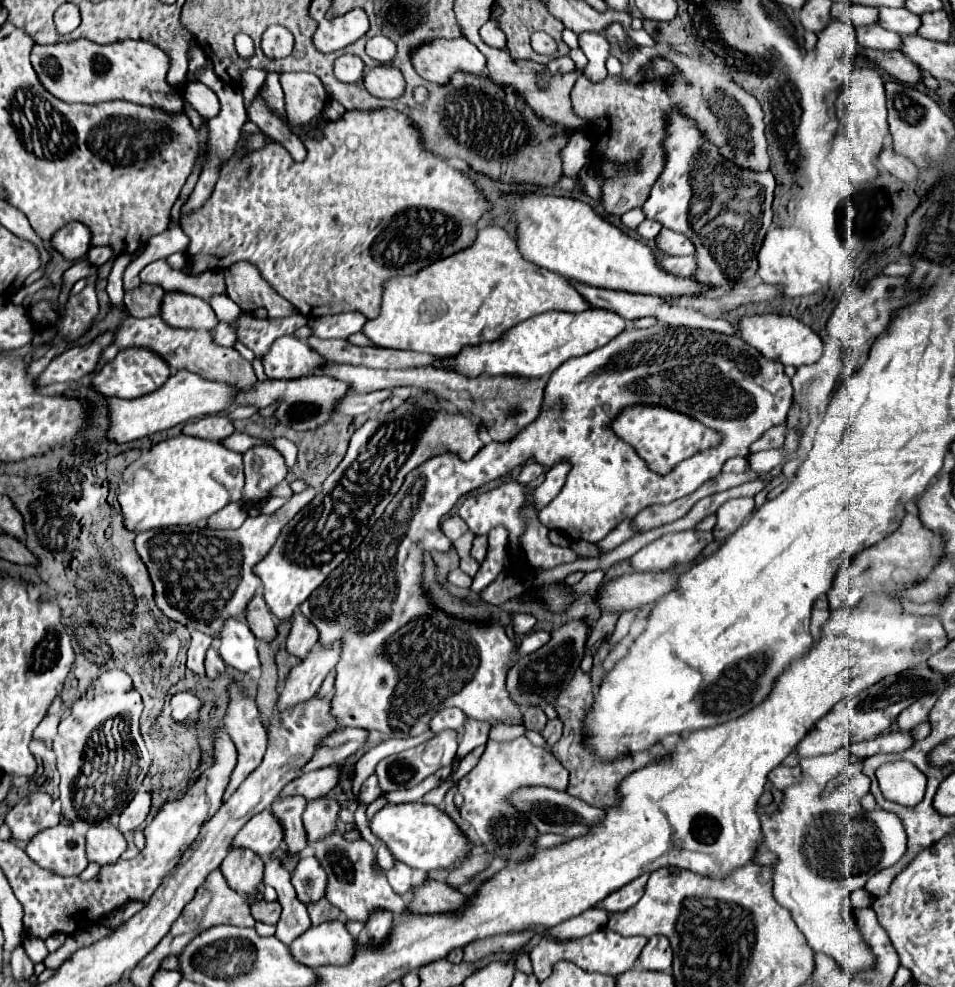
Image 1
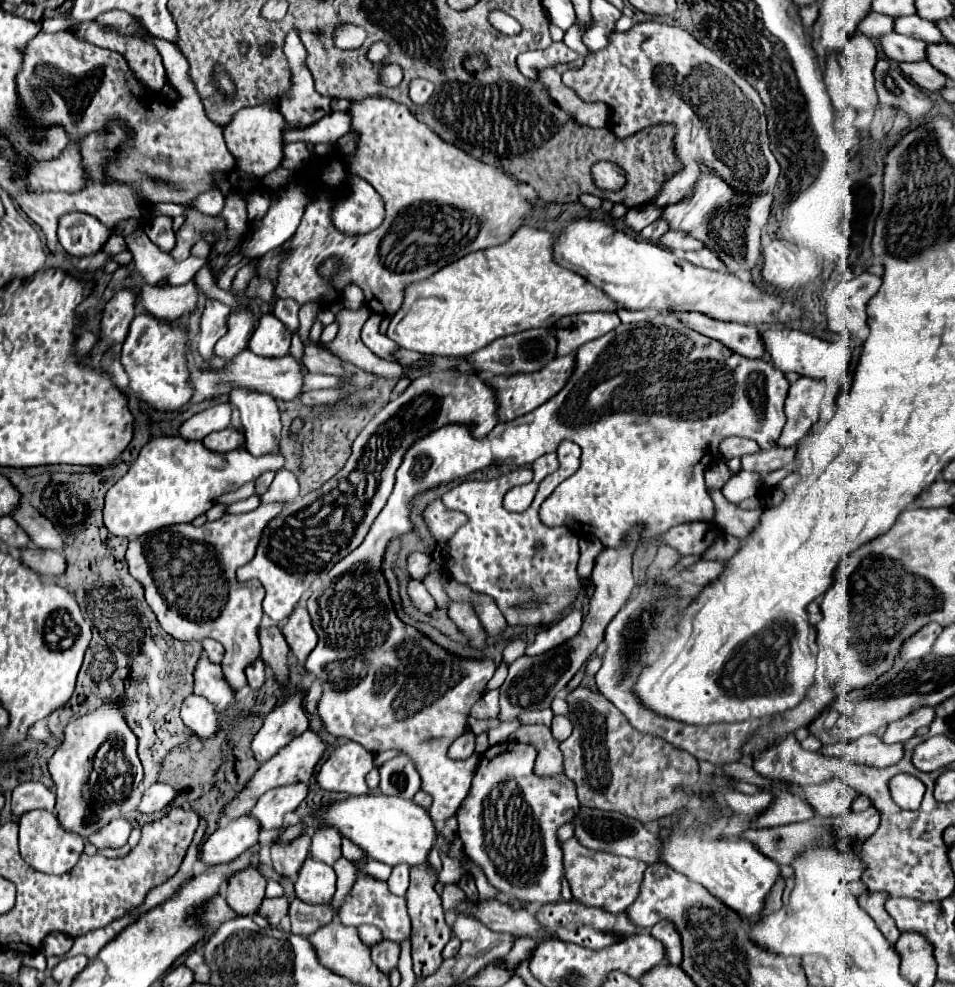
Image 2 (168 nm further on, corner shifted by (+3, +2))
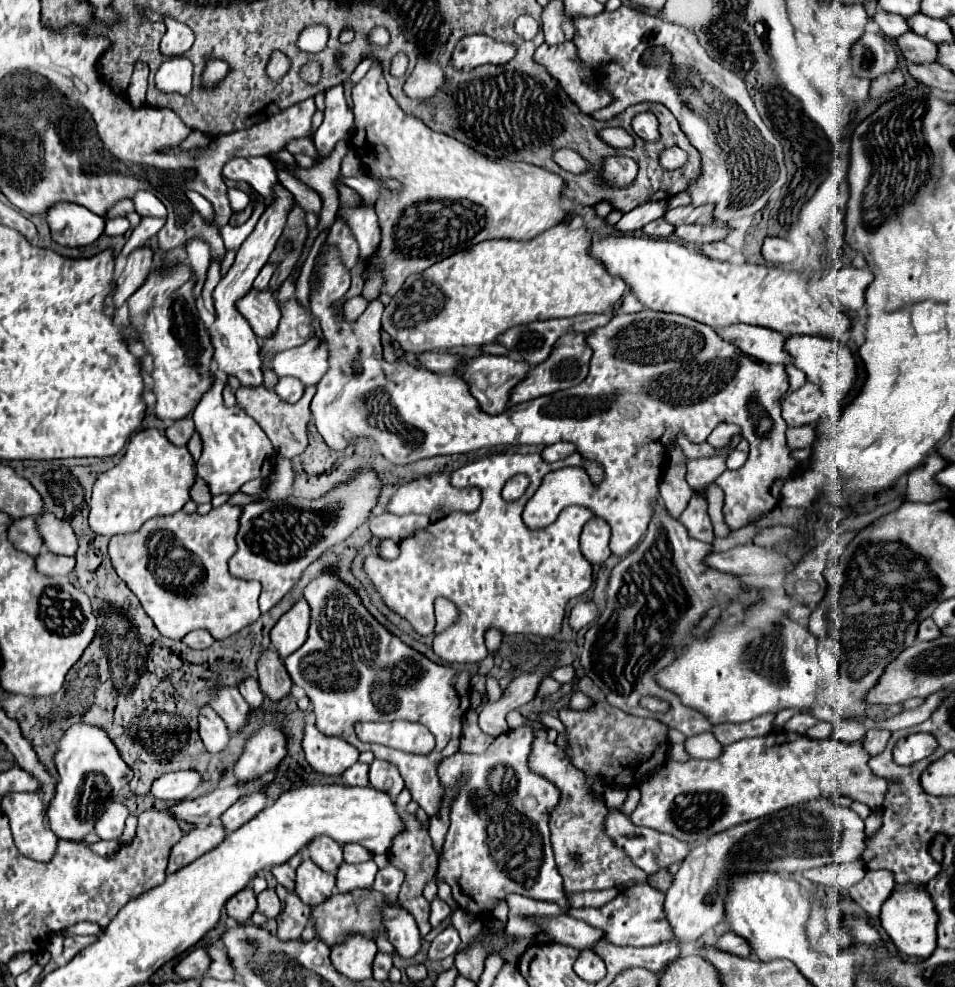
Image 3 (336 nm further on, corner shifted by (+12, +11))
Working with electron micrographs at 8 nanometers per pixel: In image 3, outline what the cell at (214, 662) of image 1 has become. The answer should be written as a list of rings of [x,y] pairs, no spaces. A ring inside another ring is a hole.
[[[193,630],[193,632],[189,632],[185,638],[183,638],[183,642],[185,644],[189,644],[191,648],[207,648],[207,646],[211,646],[213,644],[213,636],[207,632],[207,630]]]

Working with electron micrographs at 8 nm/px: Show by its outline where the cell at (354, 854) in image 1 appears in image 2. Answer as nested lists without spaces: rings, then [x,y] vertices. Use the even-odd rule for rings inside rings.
[[[358,873],[358,879],[356,879],[350,895],[346,897],[344,905],[340,907],[338,917],[342,919],[344,925],[348,925],[348,923],[374,925],[384,933],[384,937],[388,937],[394,943],[402,943],[402,941],[410,939],[410,931],[412,931],[412,923],[410,923],[410,917],[406,911],[406,899],[392,895],[384,881],[376,881],[362,873]]]

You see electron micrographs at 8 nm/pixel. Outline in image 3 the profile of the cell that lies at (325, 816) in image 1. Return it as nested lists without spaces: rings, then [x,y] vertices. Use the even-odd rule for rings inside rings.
[[[319,836],[319,838],[311,840],[307,844],[307,854],[319,868],[323,868],[331,874],[337,872],[339,864],[343,862],[341,846],[333,838],[325,838],[325,836]]]

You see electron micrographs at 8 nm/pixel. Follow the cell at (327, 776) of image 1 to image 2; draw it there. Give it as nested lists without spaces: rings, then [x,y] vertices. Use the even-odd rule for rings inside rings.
[[[306,783],[276,787],[260,797],[256,807],[250,811],[250,817],[254,817],[260,823],[262,831],[276,831],[282,827],[284,813],[294,811],[306,795],[308,795]]]

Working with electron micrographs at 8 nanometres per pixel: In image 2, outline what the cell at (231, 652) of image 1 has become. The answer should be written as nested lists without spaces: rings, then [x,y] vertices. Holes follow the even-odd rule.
[[[258,659],[254,661],[248,669],[246,669],[246,679],[248,679],[248,687],[250,689],[260,689],[266,683],[266,675],[264,675],[264,661]]]

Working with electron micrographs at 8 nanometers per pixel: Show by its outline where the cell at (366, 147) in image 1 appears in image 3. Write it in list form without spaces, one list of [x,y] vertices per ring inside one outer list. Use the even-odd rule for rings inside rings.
[[[373,64],[371,70],[361,78],[357,86],[351,90],[353,98],[353,114],[355,114],[355,132],[363,134],[363,140],[357,148],[363,154],[363,164],[369,168],[371,154],[375,156],[375,172],[373,176],[379,178],[395,178],[401,182],[401,190],[379,190],[379,200],[375,204],[379,226],[381,226],[381,242],[375,256],[369,260],[367,268],[363,270],[363,280],[371,274],[379,272],[383,278],[381,294],[395,296],[407,276],[419,274],[433,266],[435,262],[471,248],[483,240],[491,238],[511,238],[511,240],[529,240],[543,230],[551,228],[553,224],[563,222],[567,212],[561,208],[561,190],[563,180],[561,176],[547,172],[543,168],[535,168],[533,164],[511,162],[507,158],[487,158],[477,150],[471,150],[463,142],[431,130],[423,120],[407,116],[397,102],[391,98],[385,86],[385,78],[379,64]]]

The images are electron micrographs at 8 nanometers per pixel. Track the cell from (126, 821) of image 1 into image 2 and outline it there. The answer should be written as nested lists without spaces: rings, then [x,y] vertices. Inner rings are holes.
[[[154,783],[148,791],[144,791],[138,809],[142,813],[154,813],[154,811],[168,807],[174,801],[174,797],[176,797],[174,787],[170,787],[166,783]]]

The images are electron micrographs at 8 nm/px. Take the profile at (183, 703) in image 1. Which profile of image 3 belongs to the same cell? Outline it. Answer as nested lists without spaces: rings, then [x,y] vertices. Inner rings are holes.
[[[211,706],[199,708],[199,736],[209,752],[221,752],[229,742],[229,730]]]

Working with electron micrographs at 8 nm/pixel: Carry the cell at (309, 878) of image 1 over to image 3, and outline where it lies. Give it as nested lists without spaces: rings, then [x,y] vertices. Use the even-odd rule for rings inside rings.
[[[305,858],[297,868],[295,894],[309,906],[319,906],[325,902],[335,888],[335,876],[321,870],[315,862]]]

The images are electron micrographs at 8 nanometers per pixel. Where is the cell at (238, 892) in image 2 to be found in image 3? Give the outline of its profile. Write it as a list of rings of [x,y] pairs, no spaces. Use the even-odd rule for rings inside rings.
[[[245,886],[237,894],[233,894],[225,904],[227,916],[231,916],[237,922],[247,922],[255,912],[255,908],[257,908],[257,898],[251,886]]]

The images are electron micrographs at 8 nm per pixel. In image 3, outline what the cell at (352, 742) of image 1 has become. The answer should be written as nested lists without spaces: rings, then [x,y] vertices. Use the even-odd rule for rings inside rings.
[[[275,766],[267,774],[259,776],[257,780],[251,780],[251,782],[245,782],[245,784],[233,782],[231,786],[215,788],[209,794],[203,794],[203,796],[191,798],[191,800],[183,800],[183,802],[171,806],[169,810],[175,814],[177,820],[185,820],[185,822],[191,822],[195,826],[215,824],[215,822],[219,822],[219,818],[223,816],[223,812],[231,804],[235,804],[241,796],[253,792],[255,786],[259,790],[263,790],[267,784],[271,784],[275,780],[275,776],[277,776],[277,770],[279,770],[279,766]]]

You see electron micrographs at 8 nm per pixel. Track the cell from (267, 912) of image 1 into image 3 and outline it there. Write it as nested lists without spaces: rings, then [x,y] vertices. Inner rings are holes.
[[[267,888],[267,890],[263,890],[259,896],[257,896],[257,910],[261,912],[261,914],[279,914],[279,910],[281,910],[281,902],[279,902],[279,898],[277,898],[277,894],[275,894],[275,888]]]

